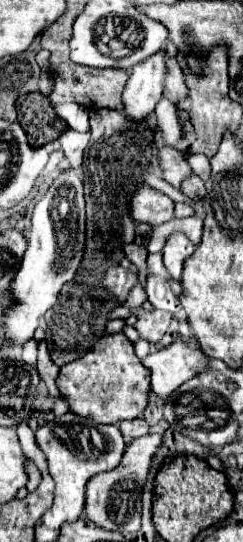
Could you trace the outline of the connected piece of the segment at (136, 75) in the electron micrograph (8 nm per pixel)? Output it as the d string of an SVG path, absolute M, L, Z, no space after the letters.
M157 51L157 55L151 55L149 59L137 63L137 67L131 69L129 81L123 91L125 113L131 119L145 119L163 97L163 87L167 79L165 59L167 53Z

